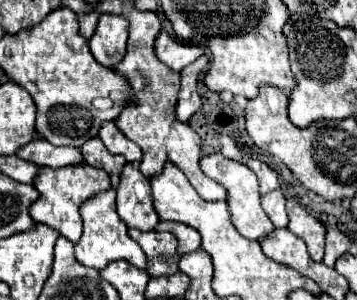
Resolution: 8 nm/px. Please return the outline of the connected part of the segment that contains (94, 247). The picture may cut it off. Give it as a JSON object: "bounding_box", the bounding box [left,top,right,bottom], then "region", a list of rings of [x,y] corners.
{"bounding_box":[74,190,146,270],"region":[[[116,190],[100,192],[94,198],[90,198],[88,202],[84,202],[84,206],[80,208],[80,216],[84,220],[84,232],[82,232],[80,242],[74,246],[76,258],[78,258],[80,264],[102,270],[110,262],[126,260],[132,266],[144,270],[146,256],[144,256],[142,248],[128,236],[128,228],[126,228],[126,224],[120,220],[120,216],[116,212]]]}

